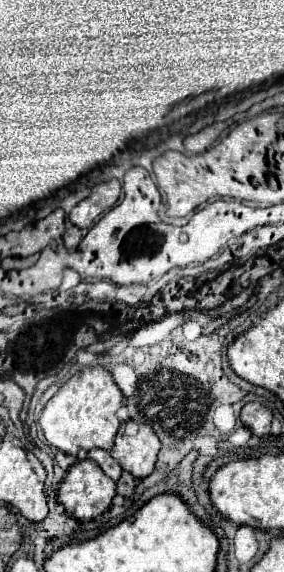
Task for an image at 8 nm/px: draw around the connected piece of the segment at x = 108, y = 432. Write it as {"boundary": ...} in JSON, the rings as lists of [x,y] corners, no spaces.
{"boundary":[[[104,366],[82,368],[48,400],[48,404],[42,410],[40,424],[46,440],[66,454],[78,456],[80,450],[90,452],[92,448],[112,450],[114,436],[120,428],[116,412],[122,404],[124,394]]]}

